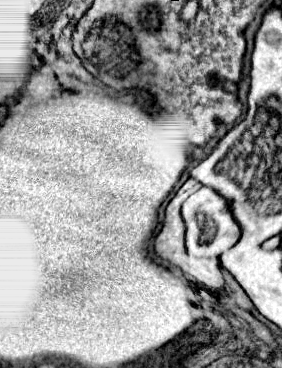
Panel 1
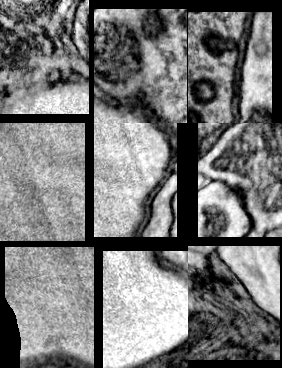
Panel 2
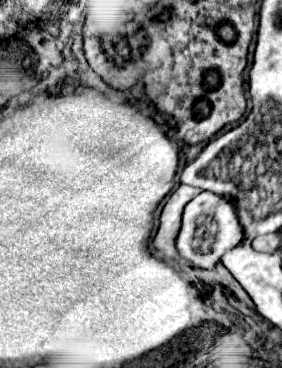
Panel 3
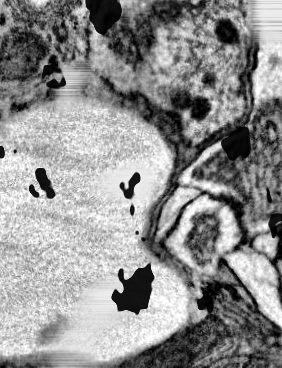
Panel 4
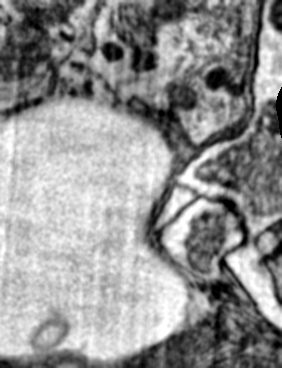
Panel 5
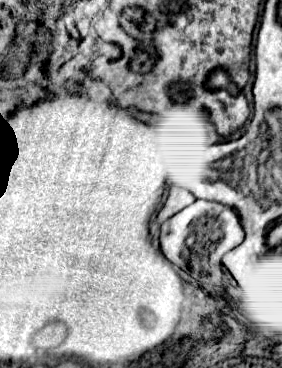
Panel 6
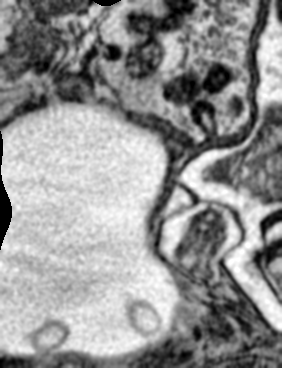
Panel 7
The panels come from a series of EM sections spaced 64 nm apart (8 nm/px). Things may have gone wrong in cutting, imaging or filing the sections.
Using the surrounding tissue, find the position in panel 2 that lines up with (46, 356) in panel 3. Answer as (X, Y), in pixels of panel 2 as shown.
(51, 357)

